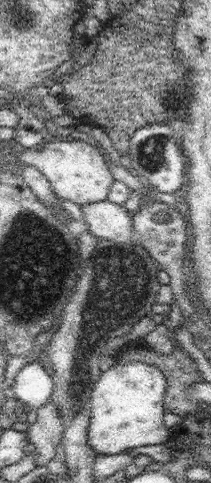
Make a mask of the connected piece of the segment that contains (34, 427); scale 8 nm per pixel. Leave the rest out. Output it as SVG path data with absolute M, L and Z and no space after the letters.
M51 400L36 410L37 419L28 428L28 439L36 447L37 466L46 464L56 455L56 447L62 441L67 423L60 418L58 405Z

